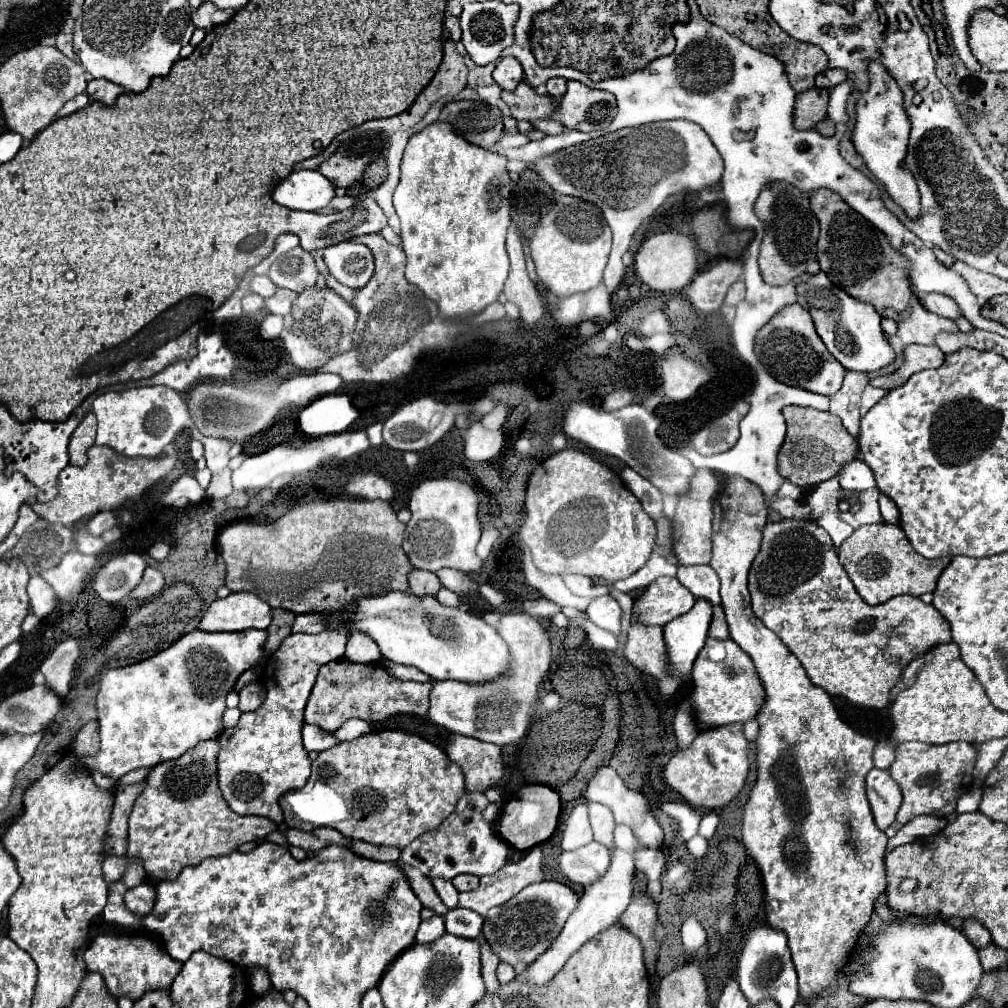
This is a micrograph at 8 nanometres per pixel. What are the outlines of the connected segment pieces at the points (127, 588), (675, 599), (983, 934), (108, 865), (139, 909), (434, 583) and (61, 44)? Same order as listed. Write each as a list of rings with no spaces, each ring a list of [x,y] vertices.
[[[124,552],[112,556],[94,576],[94,592],[104,602],[122,602],[140,582],[146,562],[136,552]]]
[[[658,578],[646,588],[640,598],[634,600],[632,612],[642,624],[664,626],[668,624],[668,620],[686,614],[694,606],[694,602],[694,594],[676,578]]]
[[[966,918],[962,930],[964,930],[966,938],[968,938],[976,948],[978,948],[978,946],[988,946],[988,942],[992,942],[988,930],[986,930],[978,920],[974,920],[974,918]]]
[[[112,856],[112,858],[106,858],[104,864],[102,864],[102,870],[104,870],[104,880],[106,884],[114,884],[122,878],[124,874],[124,858],[122,856]]]
[[[140,884],[136,888],[130,888],[126,890],[126,896],[124,896],[124,902],[128,904],[128,908],[134,912],[134,914],[150,914],[152,906],[154,906],[154,886],[148,886],[148,884]]]
[[[414,568],[414,570],[408,574],[408,584],[410,584],[410,592],[416,594],[416,596],[422,596],[422,594],[432,594],[432,596],[436,596],[438,590],[440,590],[440,586],[442,586],[434,572],[418,570],[418,568]]]
[[[58,34],[58,38],[56,38],[56,48],[58,48],[60,52],[64,52],[68,58],[76,60],[76,52],[72,50],[72,34]]]

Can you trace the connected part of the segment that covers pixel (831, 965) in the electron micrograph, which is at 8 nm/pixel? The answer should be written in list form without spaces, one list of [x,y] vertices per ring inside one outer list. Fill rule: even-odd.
[[[728,476],[724,490],[714,506],[714,556],[710,566],[718,572],[722,588],[722,608],[730,626],[730,638],[752,658],[758,678],[762,680],[766,698],[760,714],[760,732],[756,738],[758,750],[758,780],[744,806],[742,842],[756,860],[765,888],[765,907],[768,924],[788,934],[788,946],[798,972],[800,1000],[812,996],[828,996],[836,992],[836,966],[844,962],[844,954],[852,942],[860,938],[860,930],[870,922],[874,902],[886,888],[886,834],[876,828],[870,804],[866,798],[864,778],[872,770],[872,750],[876,740],[840,720],[832,698],[820,686],[814,686],[786,644],[768,630],[750,608],[748,570],[760,550],[762,528],[768,520],[768,506],[764,494],[744,478]]]

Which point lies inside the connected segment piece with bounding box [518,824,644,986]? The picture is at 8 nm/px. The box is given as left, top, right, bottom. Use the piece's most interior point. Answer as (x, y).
(602, 903)

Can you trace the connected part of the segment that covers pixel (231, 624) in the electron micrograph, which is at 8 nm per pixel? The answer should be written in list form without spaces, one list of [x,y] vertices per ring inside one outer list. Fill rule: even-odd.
[[[232,592],[230,596],[222,598],[222,600],[214,600],[210,604],[210,608],[202,616],[202,622],[198,628],[204,632],[244,632],[248,628],[266,630],[272,620],[270,610],[272,608],[264,600],[256,598],[252,592]]]

